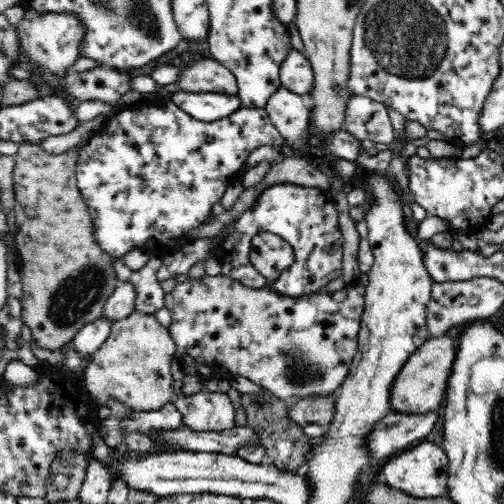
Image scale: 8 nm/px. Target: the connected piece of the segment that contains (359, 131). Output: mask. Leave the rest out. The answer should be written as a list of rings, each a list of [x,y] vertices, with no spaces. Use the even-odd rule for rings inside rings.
[[[352,94],[344,110],[344,131],[373,147],[389,147],[394,138],[388,107],[367,96]]]

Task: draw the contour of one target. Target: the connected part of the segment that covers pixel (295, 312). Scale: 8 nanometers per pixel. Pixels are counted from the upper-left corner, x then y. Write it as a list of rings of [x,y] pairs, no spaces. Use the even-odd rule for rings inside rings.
[[[206,275],[178,283],[174,290],[165,294],[165,307],[172,313],[169,331],[176,343],[175,357],[184,372],[182,395],[190,396],[204,390],[210,379],[223,377],[229,382],[244,377],[286,400],[294,395],[300,398],[329,395],[344,383],[358,352],[365,288],[354,283],[331,293],[292,297],[282,296],[269,287],[250,288],[230,276]]]

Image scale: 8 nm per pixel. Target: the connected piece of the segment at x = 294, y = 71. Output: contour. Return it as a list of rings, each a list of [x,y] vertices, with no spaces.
[[[292,49],[279,68],[281,86],[298,95],[309,94],[313,89],[314,73],[304,52]]]

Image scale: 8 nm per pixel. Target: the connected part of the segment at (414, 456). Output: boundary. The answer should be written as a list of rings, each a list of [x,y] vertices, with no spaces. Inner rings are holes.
[[[425,440],[384,461],[381,474],[388,486],[410,496],[425,499],[448,497],[448,466],[449,458],[442,446]]]

